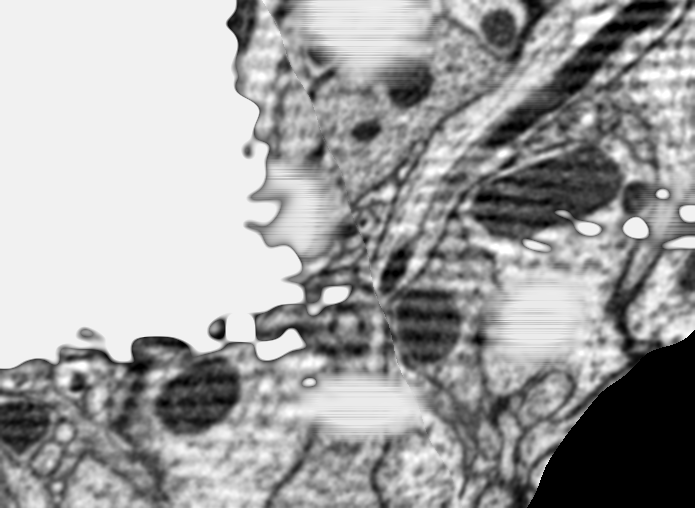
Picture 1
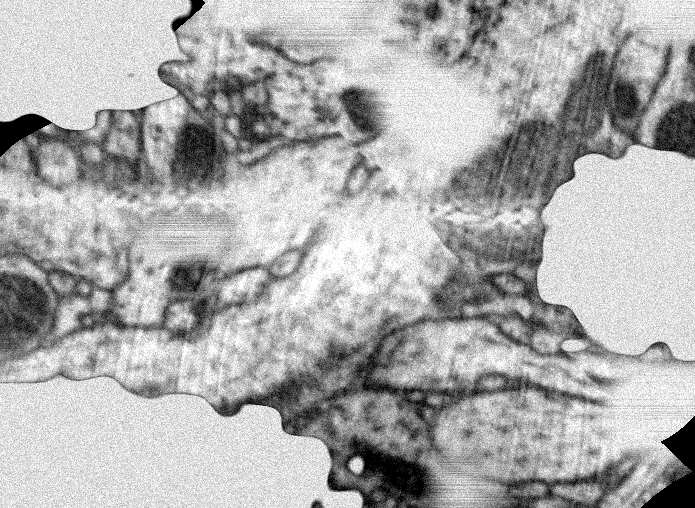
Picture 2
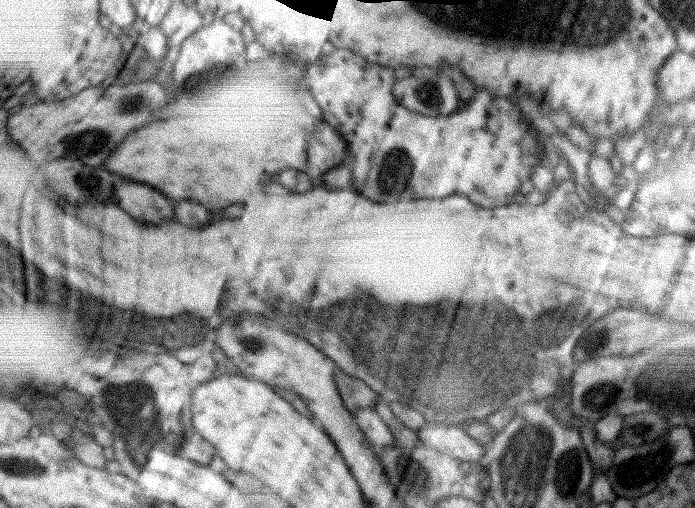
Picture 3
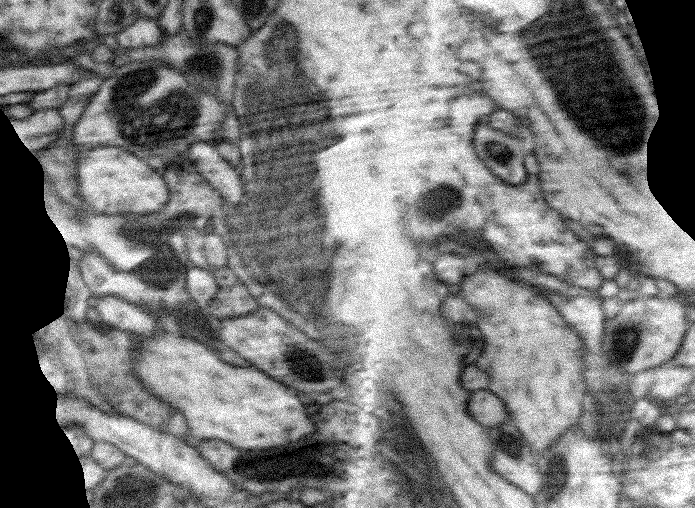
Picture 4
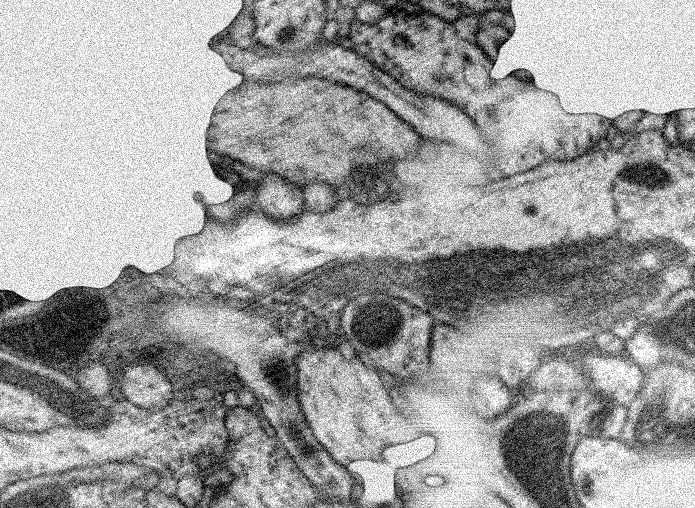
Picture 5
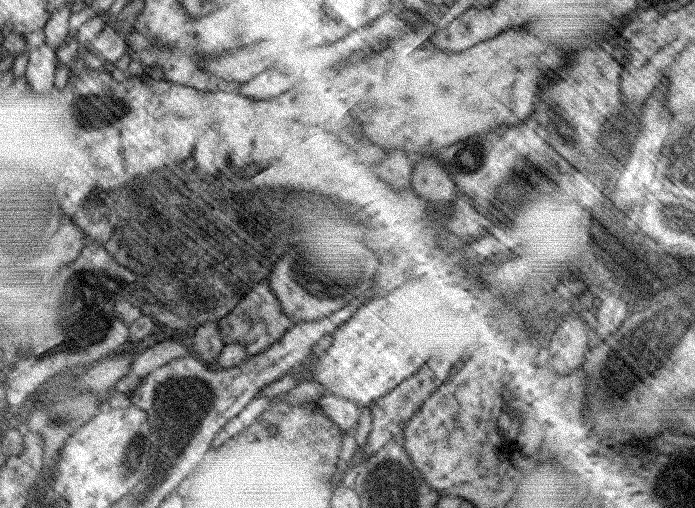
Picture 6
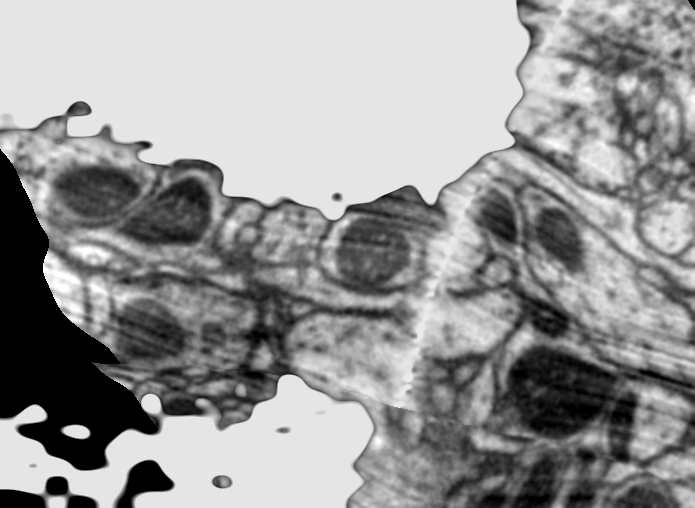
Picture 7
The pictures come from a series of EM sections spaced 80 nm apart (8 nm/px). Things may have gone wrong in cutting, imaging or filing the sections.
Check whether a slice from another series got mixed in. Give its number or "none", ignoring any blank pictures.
1

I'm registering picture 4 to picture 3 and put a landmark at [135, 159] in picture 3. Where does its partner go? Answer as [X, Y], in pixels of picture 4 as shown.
[537, 412]

